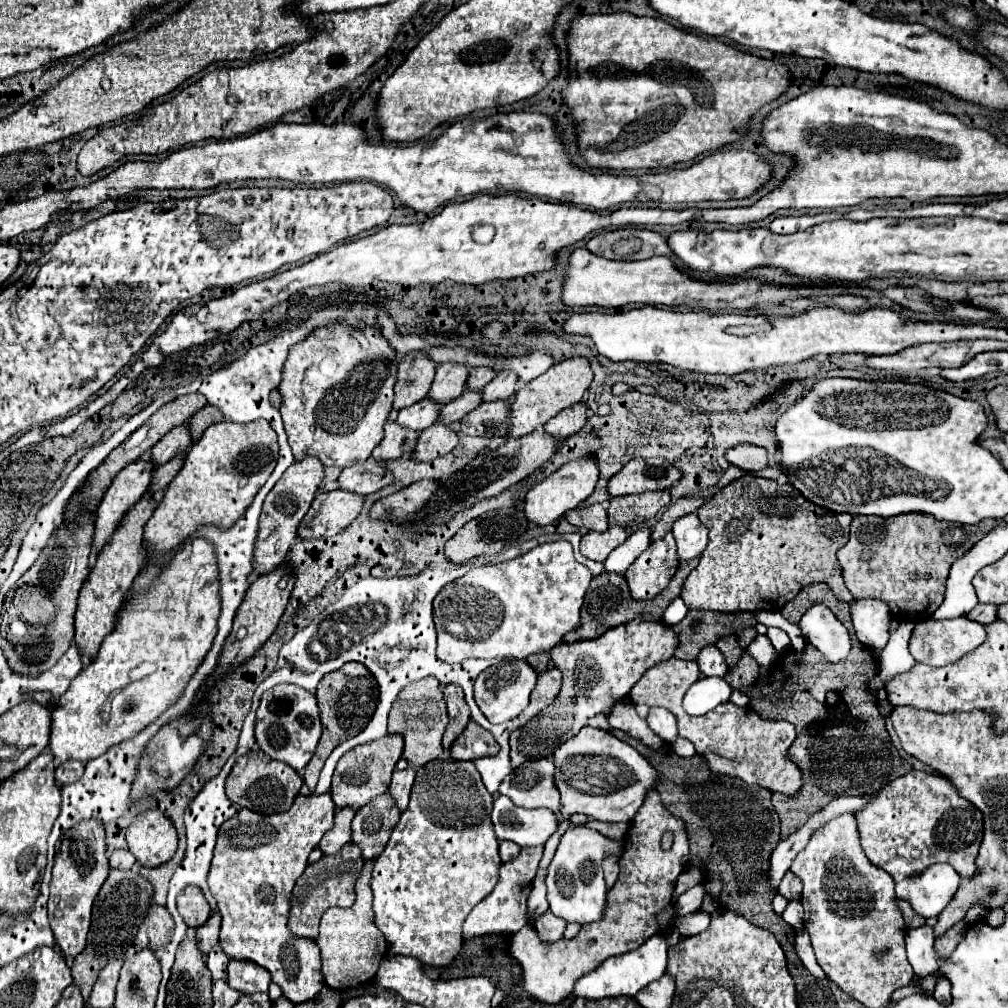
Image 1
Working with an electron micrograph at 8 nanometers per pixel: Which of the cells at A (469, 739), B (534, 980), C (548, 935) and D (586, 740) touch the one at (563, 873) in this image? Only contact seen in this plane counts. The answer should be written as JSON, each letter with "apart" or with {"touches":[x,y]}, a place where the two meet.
{"A":"apart","B":{"touches":[602,912]},"C":{"touches":[558,915]},"D":{"touches":[548,864]}}

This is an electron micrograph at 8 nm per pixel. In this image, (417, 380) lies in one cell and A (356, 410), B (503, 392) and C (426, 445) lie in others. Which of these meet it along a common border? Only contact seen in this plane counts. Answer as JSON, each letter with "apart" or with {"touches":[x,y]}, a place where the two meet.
{"A":{"touches":[394,384]},"B":"apart","C":"apart"}

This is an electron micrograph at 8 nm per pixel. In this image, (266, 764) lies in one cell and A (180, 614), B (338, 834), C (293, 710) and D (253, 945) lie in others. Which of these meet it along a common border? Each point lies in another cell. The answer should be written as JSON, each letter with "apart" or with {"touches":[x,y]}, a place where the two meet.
{"A":"apart","B":"apart","C":{"touches":[281,761]},"D":{"touches":[269,813]}}

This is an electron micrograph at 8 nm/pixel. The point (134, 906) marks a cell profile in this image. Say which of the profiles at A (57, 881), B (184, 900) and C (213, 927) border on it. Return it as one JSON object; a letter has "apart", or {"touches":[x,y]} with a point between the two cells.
{"A":{"touches":[91,913]},"B":"apart","C":"apart"}

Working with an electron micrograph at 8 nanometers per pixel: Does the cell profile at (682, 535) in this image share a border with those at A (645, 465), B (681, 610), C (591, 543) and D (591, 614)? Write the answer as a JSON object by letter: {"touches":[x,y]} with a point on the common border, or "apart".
{"A":"apart","B":"apart","C":"apart","D":{"touches":[688,560]}}

